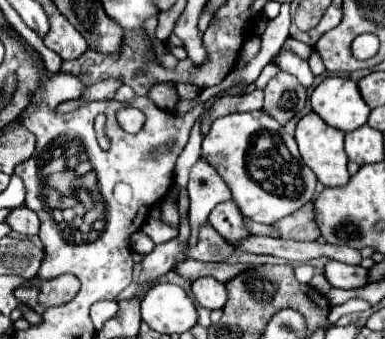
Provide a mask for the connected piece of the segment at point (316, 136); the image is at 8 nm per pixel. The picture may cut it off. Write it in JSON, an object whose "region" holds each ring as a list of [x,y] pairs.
{"region":[[[309,113],[297,123],[295,139],[297,139],[297,145],[299,145],[301,157],[315,171],[317,179],[325,187],[343,187],[343,185],[349,183],[347,155],[345,155],[345,149],[343,149],[343,135],[345,135],[343,131],[329,127],[317,113]]]}

